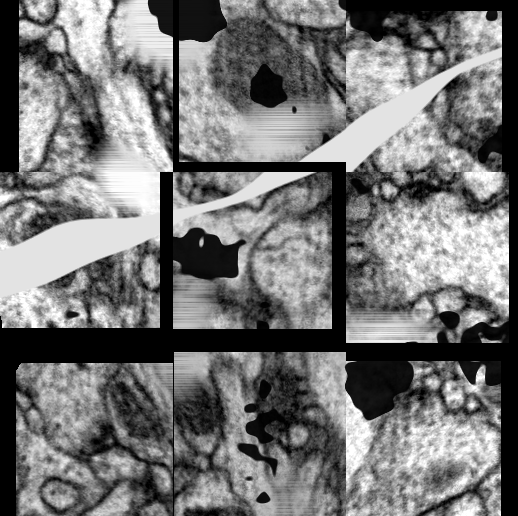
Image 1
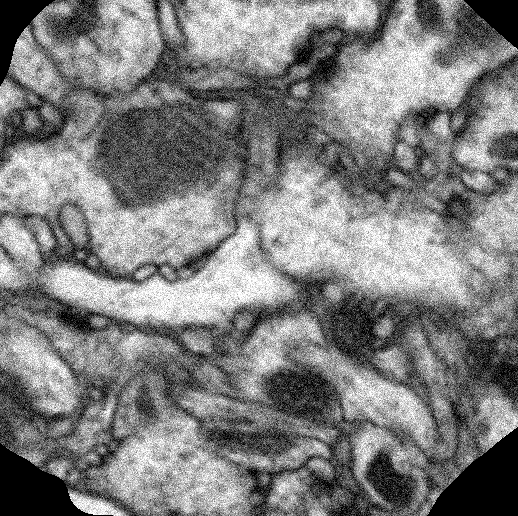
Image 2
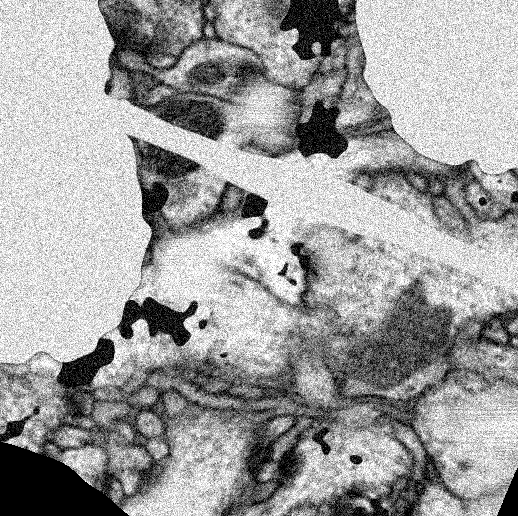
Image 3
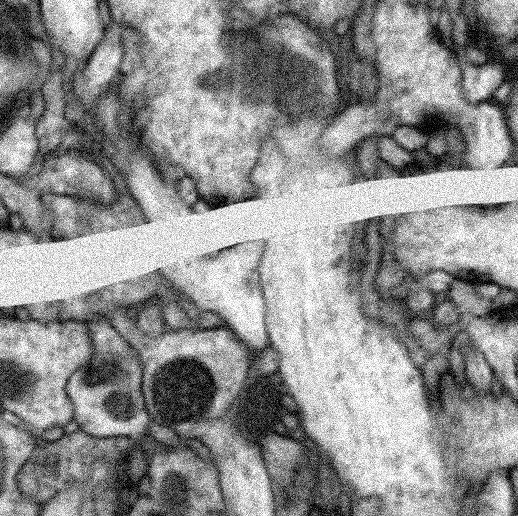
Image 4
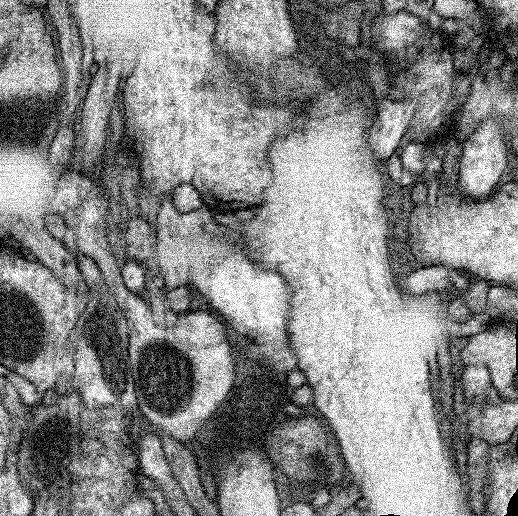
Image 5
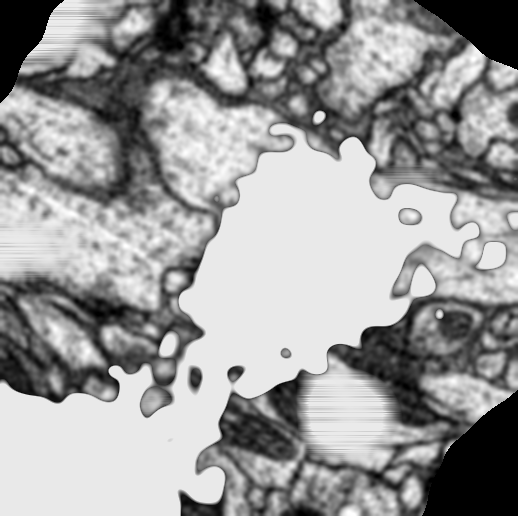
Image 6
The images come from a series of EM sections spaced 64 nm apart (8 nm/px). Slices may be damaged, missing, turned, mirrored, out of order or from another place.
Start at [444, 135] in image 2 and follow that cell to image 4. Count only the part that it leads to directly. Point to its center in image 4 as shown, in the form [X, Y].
[489, 290]

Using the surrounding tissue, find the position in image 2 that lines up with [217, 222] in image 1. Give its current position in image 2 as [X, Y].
[211, 272]

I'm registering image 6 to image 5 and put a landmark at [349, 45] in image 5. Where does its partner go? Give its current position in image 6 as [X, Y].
[113, 67]

